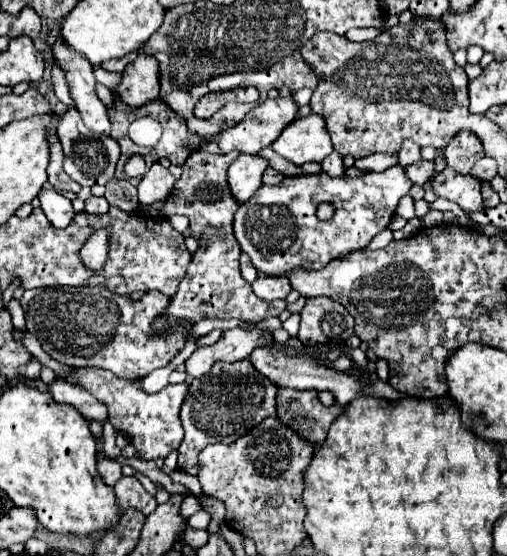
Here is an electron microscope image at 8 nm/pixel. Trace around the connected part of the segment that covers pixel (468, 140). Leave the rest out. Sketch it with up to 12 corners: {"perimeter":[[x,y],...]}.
{"perimeter":[[458,131],[444,149],[448,167],[466,175],[484,157],[472,131]]}

